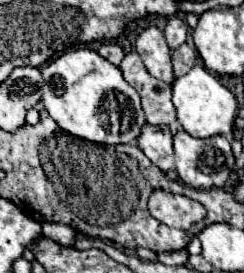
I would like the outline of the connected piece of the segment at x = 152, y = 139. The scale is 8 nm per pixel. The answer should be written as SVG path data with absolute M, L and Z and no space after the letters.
M143 127L139 149L163 171L169 173L175 169L173 165L173 139L165 135L161 127Z

